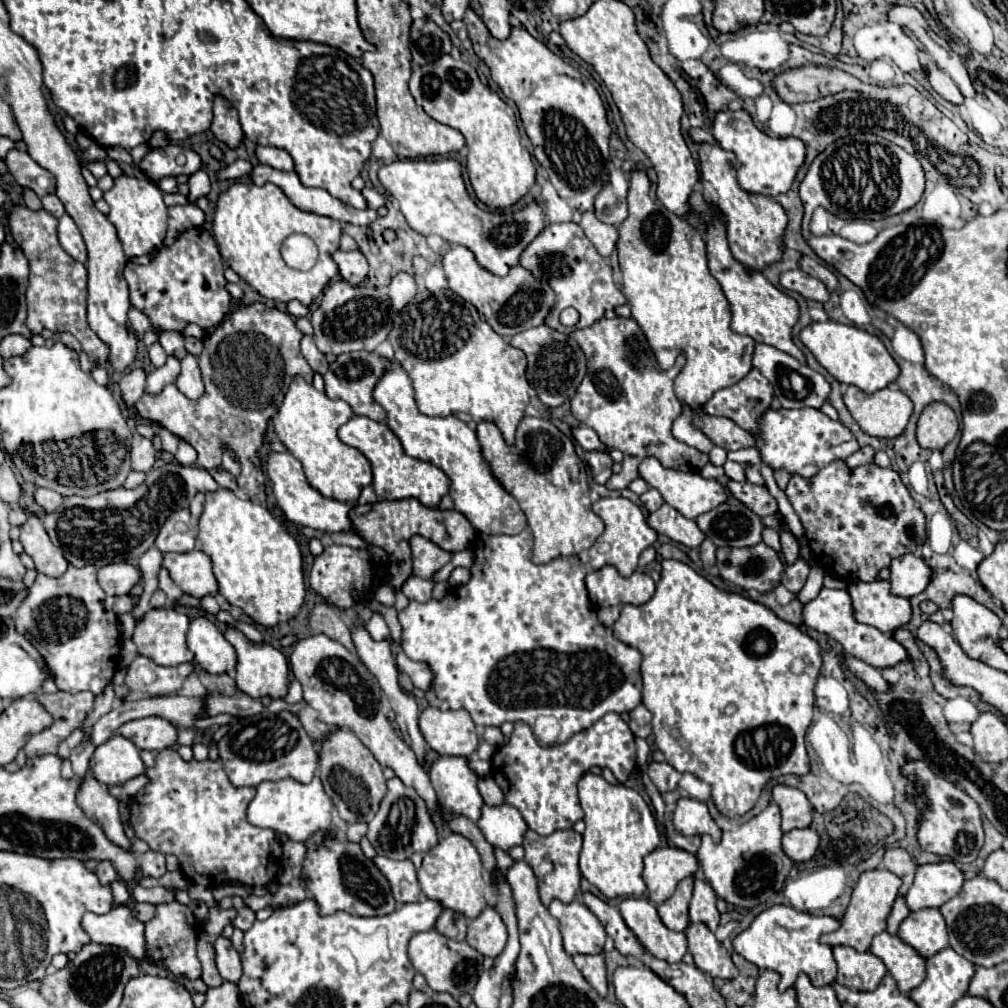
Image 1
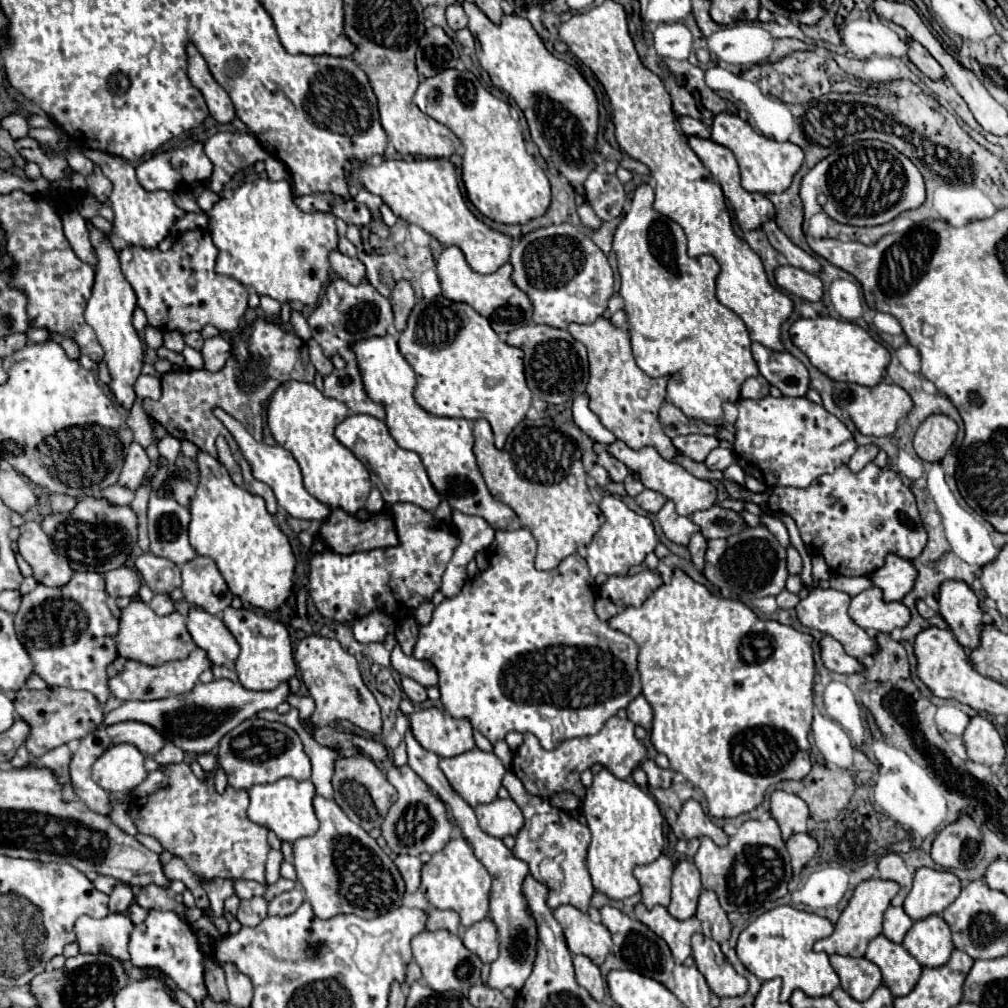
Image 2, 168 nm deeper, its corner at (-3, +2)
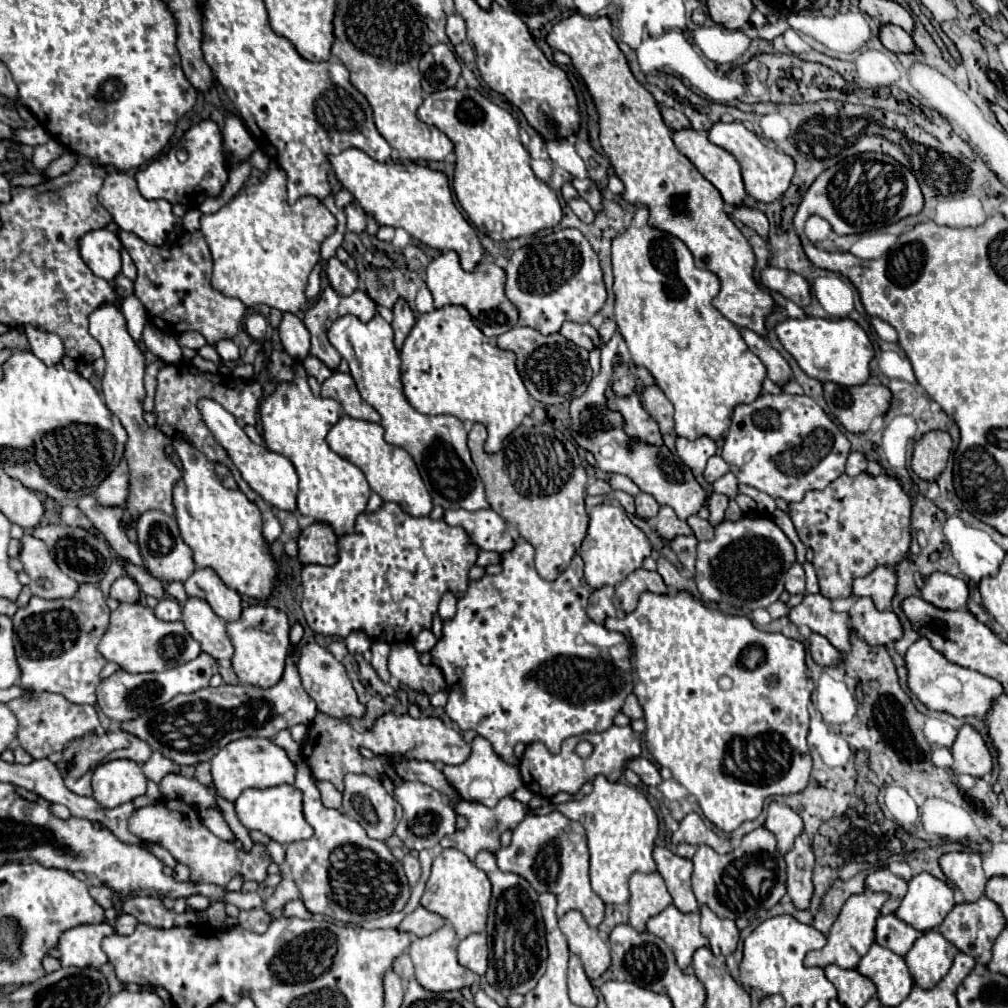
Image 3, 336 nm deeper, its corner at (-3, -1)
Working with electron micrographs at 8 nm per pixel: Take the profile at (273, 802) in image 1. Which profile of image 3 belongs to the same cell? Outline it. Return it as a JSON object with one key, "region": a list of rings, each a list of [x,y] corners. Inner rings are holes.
{"region":[[[279,784],[265,790],[247,788],[235,800],[235,812],[247,830],[261,830],[279,844],[291,844],[313,836],[313,828],[303,816],[303,792],[291,784]]]}

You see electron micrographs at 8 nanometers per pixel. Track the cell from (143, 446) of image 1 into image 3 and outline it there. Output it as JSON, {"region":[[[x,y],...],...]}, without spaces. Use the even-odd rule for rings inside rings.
{"region":[[[121,460],[119,466],[99,484],[95,492],[97,500],[105,506],[123,506],[129,498],[129,466]]]}

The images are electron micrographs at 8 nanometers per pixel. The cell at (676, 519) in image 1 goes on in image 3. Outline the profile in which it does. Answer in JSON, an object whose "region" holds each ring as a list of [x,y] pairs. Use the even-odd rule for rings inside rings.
{"region":[[[661,506],[659,514],[657,514],[657,524],[655,524],[657,532],[665,538],[665,540],[673,540],[675,536],[681,536],[681,534],[691,534],[693,530],[689,528],[687,522],[679,520],[675,510],[669,508],[669,506]]]}

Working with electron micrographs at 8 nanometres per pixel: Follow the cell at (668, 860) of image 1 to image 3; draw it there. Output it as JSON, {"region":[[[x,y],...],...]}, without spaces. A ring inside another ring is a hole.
{"region":[[[635,872],[629,878],[629,890],[631,890],[629,924],[639,932],[645,930],[645,922],[651,916],[665,910],[673,900],[659,872],[651,872],[651,874]]]}

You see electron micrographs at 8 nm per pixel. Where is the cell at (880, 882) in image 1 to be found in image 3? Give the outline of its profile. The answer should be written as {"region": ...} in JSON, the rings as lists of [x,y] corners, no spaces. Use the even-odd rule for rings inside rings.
{"region":[[[865,890],[861,894],[851,896],[845,906],[841,908],[835,924],[831,926],[827,934],[827,944],[821,950],[813,950],[805,956],[805,966],[821,966],[825,968],[827,964],[837,964],[841,968],[857,968],[859,960],[867,954],[871,944],[875,942],[875,922],[879,916],[881,906],[889,900],[887,892],[873,892]]]}

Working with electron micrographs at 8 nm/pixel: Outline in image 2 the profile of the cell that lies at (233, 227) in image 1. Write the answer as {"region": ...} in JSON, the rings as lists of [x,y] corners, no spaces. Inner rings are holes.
{"region":[[[257,179],[253,183],[241,185],[231,199],[221,198],[211,211],[201,211],[196,198],[190,193],[175,193],[175,203],[186,212],[205,213],[209,217],[209,233],[218,249],[215,271],[219,275],[227,275],[243,283],[245,287],[253,287],[257,295],[269,295],[279,303],[301,301],[303,305],[315,307],[321,285],[329,279],[329,259],[327,255],[337,249],[337,231],[335,231],[335,215],[333,213],[305,213],[291,199],[289,181],[269,181]]]}

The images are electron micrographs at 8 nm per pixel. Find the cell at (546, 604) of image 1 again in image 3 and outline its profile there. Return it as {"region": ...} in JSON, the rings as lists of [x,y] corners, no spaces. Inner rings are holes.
{"region":[[[515,540],[515,546],[507,552],[501,554],[501,566],[503,570],[495,576],[483,576],[479,580],[473,580],[469,582],[469,588],[465,592],[465,596],[459,598],[457,602],[457,614],[451,618],[451,620],[445,620],[443,622],[443,634],[441,638],[437,640],[437,644],[431,648],[431,662],[441,668],[443,676],[445,676],[445,684],[447,684],[447,694],[449,694],[449,700],[447,700],[447,706],[445,706],[445,712],[449,714],[449,718],[465,732],[465,730],[475,730],[479,736],[483,736],[485,740],[491,742],[495,754],[505,760],[507,764],[511,764],[511,754],[513,754],[513,748],[517,742],[523,742],[523,744],[531,744],[531,742],[543,742],[549,752],[557,754],[559,748],[561,748],[561,742],[565,738],[571,738],[571,736],[581,736],[581,734],[587,734],[587,732],[603,732],[605,728],[609,728],[613,724],[613,718],[617,712],[621,712],[621,706],[625,702],[625,698],[629,694],[633,694],[633,678],[631,678],[631,660],[629,660],[629,654],[631,654],[631,646],[629,646],[629,640],[619,634],[619,632],[611,632],[607,630],[603,624],[595,624],[587,614],[585,614],[585,602],[589,600],[593,588],[585,582],[583,578],[583,560],[579,554],[573,556],[571,564],[567,570],[563,570],[559,574],[557,580],[549,582],[549,580],[543,580],[535,566],[533,566],[533,554],[535,554],[535,548],[525,542],[525,540]]]}

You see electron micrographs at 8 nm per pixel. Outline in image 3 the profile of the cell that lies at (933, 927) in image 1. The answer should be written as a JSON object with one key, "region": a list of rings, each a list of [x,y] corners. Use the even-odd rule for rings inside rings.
{"region":[[[927,930],[915,940],[905,956],[905,962],[913,974],[915,984],[921,988],[933,988],[951,968],[957,948],[937,930]]]}

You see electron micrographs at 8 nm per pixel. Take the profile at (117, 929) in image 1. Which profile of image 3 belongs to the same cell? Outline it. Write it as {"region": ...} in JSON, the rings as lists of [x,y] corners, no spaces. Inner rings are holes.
{"region":[[[109,922],[81,924],[67,930],[57,946],[61,952],[61,966],[101,968],[105,962],[109,962],[101,948],[101,940],[111,934],[115,934],[115,928]]]}

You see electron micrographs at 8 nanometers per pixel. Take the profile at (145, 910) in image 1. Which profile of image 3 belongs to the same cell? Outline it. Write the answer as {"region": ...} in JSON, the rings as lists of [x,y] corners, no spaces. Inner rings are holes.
{"region":[[[119,914],[117,916],[117,922],[115,922],[115,928],[117,928],[117,934],[133,934],[133,930],[137,928],[137,918],[131,916],[131,914]]]}

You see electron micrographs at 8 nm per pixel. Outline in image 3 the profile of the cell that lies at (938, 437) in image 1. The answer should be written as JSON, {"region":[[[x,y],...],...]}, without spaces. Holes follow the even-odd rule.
{"region":[[[931,430],[923,434],[915,444],[915,452],[911,460],[913,472],[923,480],[935,480],[947,464],[951,446],[953,446],[953,440],[949,432]]]}

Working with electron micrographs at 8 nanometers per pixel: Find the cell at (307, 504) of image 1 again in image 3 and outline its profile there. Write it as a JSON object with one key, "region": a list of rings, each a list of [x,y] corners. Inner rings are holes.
{"region":[[[199,400],[197,408],[201,410],[201,416],[205,420],[205,424],[209,426],[209,430],[213,432],[213,436],[217,438],[217,442],[227,450],[229,458],[233,460],[233,464],[237,466],[237,470],[241,472],[243,480],[271,506],[279,508],[279,510],[287,510],[287,512],[295,512],[297,510],[297,474],[293,464],[277,454],[271,452],[265,446],[257,446],[255,442],[251,442],[251,438],[245,434],[245,430],[237,424],[235,416],[229,414],[223,406],[219,406],[215,400]]]}

